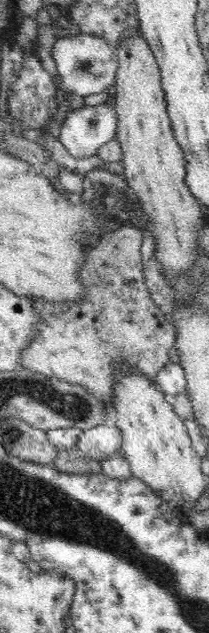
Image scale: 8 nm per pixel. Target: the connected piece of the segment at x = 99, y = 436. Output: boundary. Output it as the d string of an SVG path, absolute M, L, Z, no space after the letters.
M99 425L98 427L82 431L77 438L77 452L95 460L105 460L121 454L122 432L119 427L109 427L109 425Z

